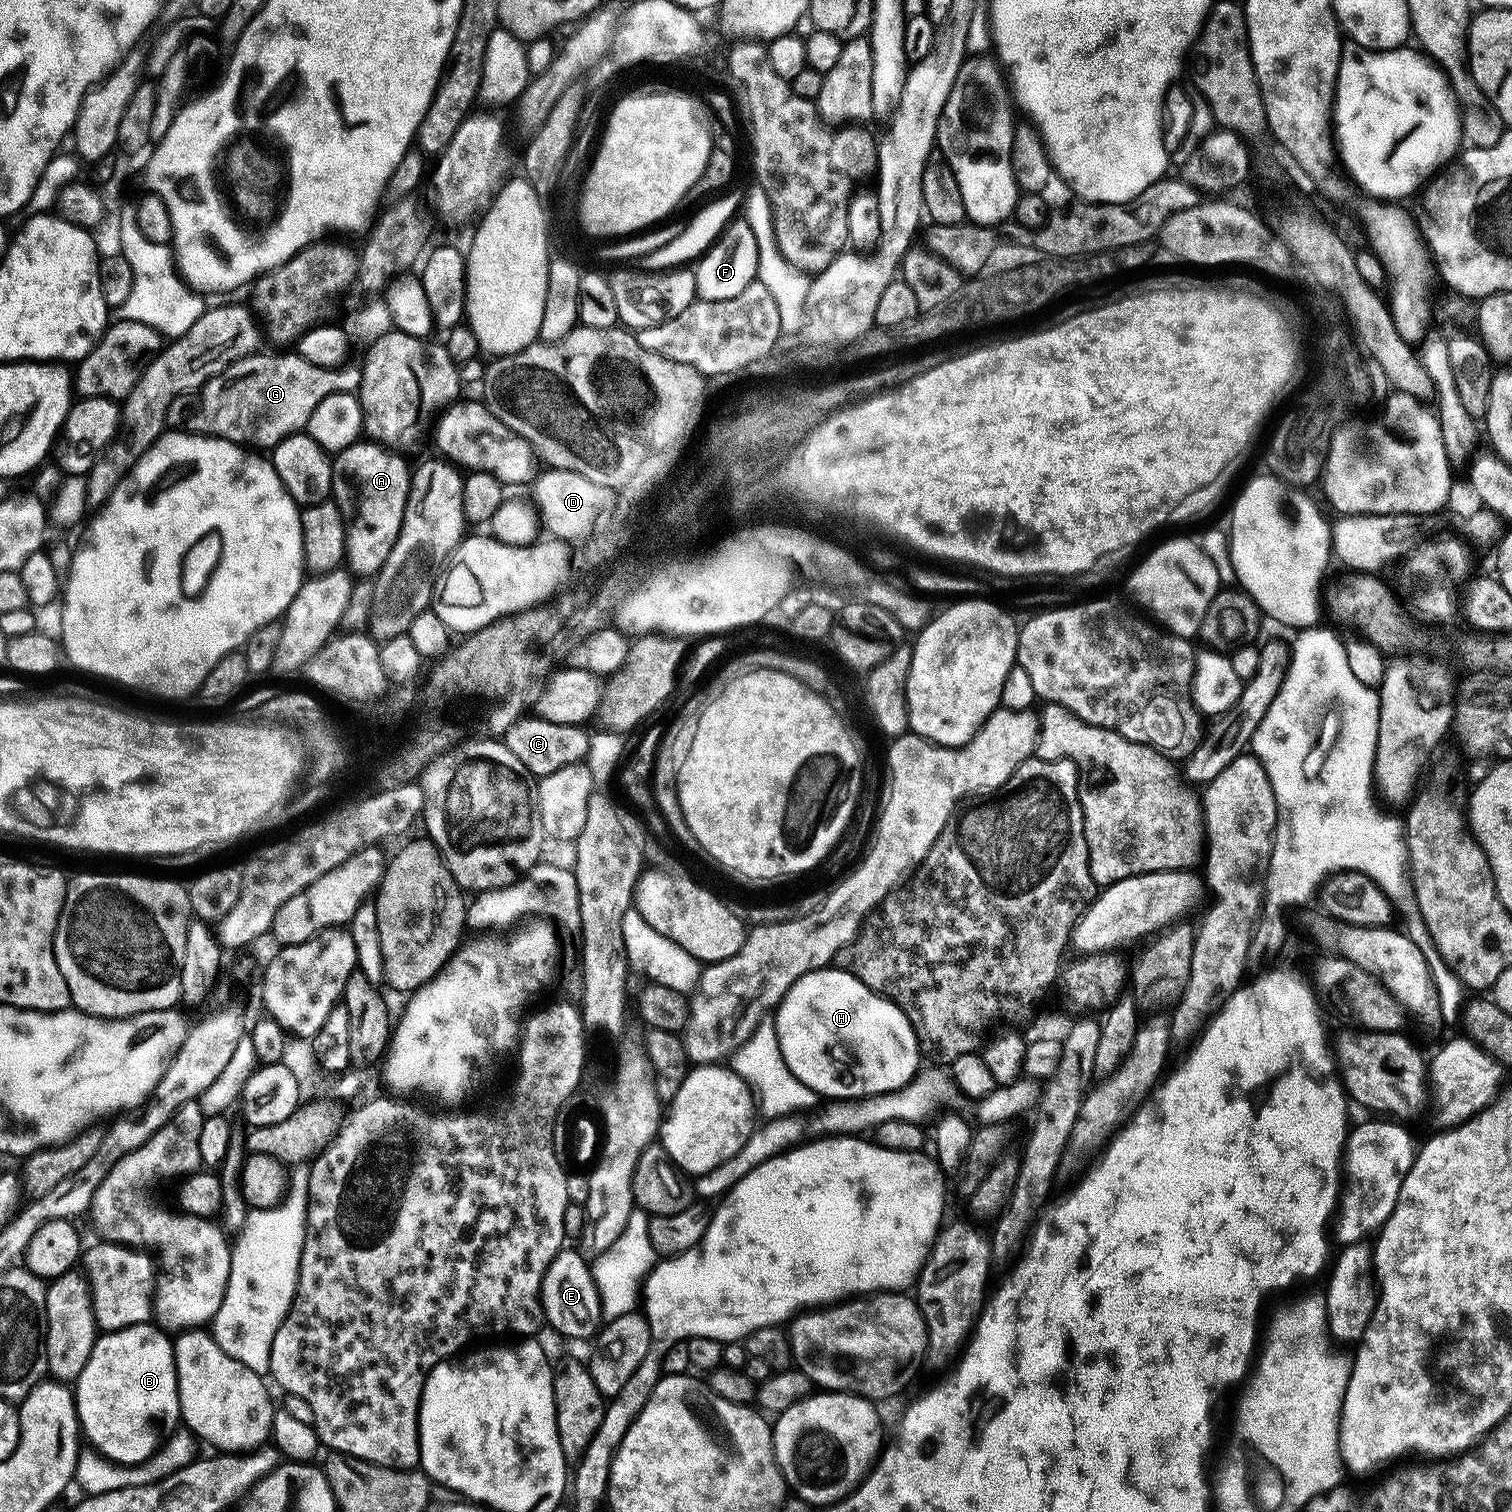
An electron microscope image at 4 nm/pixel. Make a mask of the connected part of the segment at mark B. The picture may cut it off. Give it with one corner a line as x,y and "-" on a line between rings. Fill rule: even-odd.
155,1323
135,1324
129,1328
119,1328
116,1332
104,1332
97,1339
96,1345
92,1348
90,1358
86,1362
86,1366
82,1370
82,1374
74,1382
74,1395
76,1398
76,1419
79,1420
81,1429
86,1435
93,1449
99,1452
105,1460
112,1461
113,1464
140,1464
143,1460
149,1460
156,1449
160,1447
166,1434
177,1431
178,1425
181,1423
180,1418
180,1399
178,1398
178,1386
176,1385
176,1353
174,1344
171,1339
167,1340
165,1333
161,1331

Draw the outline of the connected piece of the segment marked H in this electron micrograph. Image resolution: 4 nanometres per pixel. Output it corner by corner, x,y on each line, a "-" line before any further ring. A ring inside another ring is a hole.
819,968
817,972
798,978
775,1009
774,1023
786,1066
807,1088
814,1090
817,1097
858,1100
860,1097
898,1091
917,1079
919,1072
916,1071
920,1068
922,1053
904,1011
842,968

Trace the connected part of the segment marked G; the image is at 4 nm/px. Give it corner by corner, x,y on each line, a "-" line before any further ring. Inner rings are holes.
298,354
260,355
242,357
206,381
199,389
198,403
186,425
187,431
198,436
216,436
249,450
271,450
286,437
307,429
310,414
314,414
322,398
339,392
356,392
360,386
359,367
323,368
306,362

